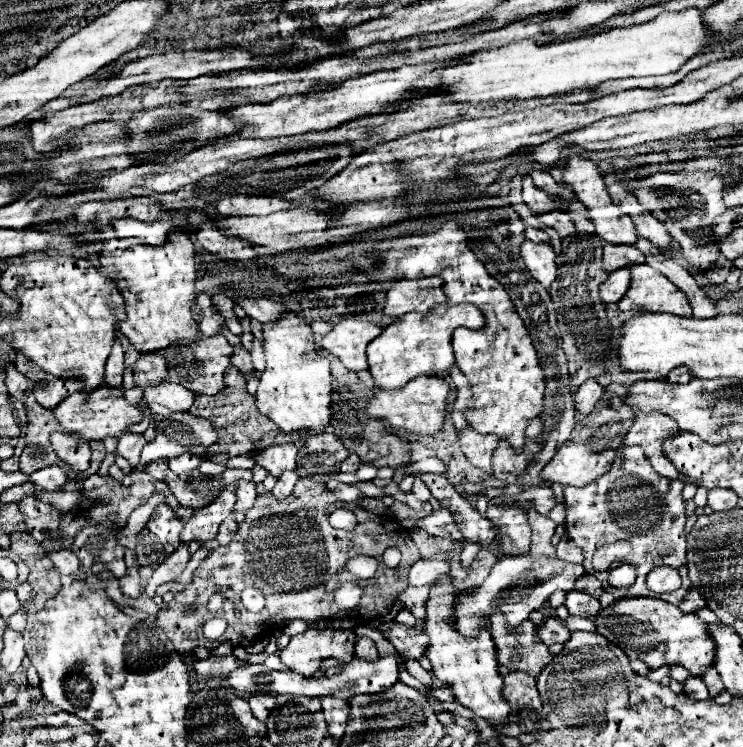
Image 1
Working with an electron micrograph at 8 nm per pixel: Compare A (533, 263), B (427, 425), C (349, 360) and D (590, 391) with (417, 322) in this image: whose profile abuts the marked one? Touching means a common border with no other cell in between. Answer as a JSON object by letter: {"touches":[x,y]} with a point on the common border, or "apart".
{"A":"apart","B":{"touches":[411,379]},"C":{"touches":[367,346]},"D":"apart"}

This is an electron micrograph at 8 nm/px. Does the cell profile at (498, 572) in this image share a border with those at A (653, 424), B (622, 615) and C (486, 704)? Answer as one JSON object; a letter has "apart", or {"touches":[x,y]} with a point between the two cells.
{"A":"apart","B":"apart","C":{"touches":[456,627]}}

